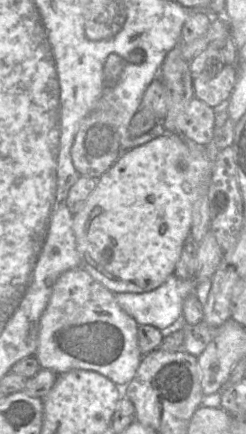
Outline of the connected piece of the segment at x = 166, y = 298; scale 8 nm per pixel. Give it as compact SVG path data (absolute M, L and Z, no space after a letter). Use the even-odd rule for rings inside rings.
M172 274L152 291L115 293L115 297L120 307L139 325L153 325L164 331L181 322L184 300L195 293L196 286L196 277L184 280Z

